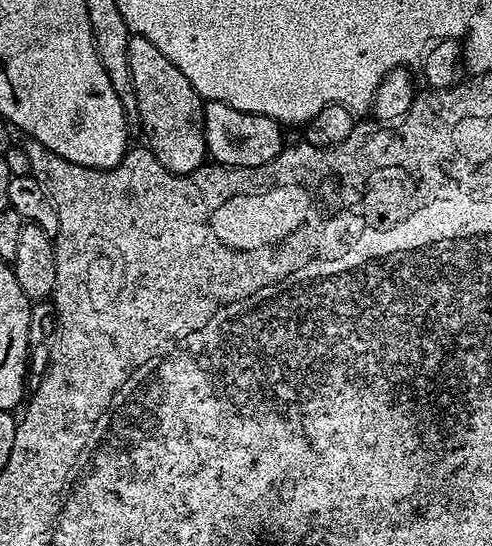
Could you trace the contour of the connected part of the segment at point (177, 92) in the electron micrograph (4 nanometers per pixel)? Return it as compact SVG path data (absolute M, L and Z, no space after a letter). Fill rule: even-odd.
M133 34L130 40L130 76L134 84L134 92L138 100L138 112L140 113L139 125L144 126L144 134L148 137L146 142L147 149L151 150L152 155L156 157L172 174L189 174L205 165L208 149L206 148L206 136L204 135L204 103L205 99L200 97L200 93L142 36Z

